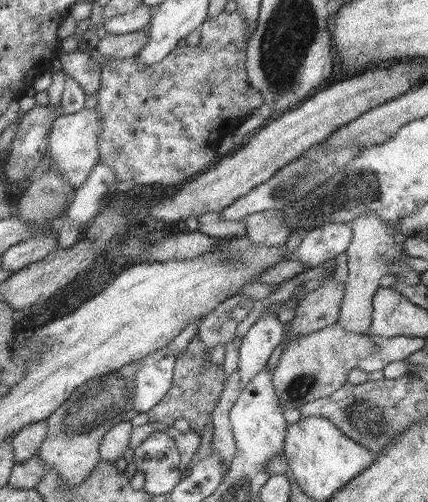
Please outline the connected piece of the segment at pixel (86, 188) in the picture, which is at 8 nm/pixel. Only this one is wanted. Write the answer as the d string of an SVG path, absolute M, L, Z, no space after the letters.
M96 163L88 173L87 181L73 191L66 217L57 225L57 248L69 249L77 243L78 228L89 219L96 217L104 194L115 193L109 188L116 179L116 173L106 163Z

